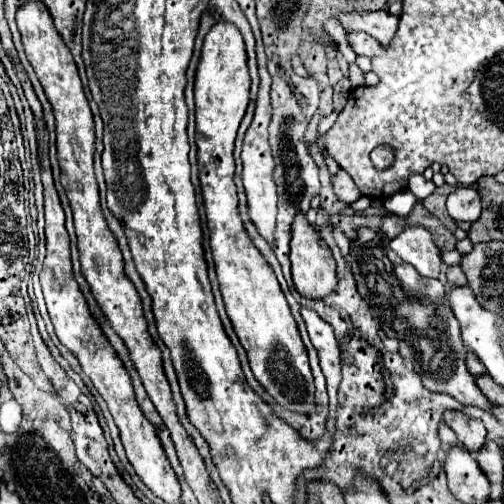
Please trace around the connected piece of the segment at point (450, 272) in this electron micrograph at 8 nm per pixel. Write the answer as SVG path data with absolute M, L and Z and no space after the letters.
M450 266L450 268L446 270L446 278L448 278L448 282L450 282L452 286L464 286L464 284L466 284L466 276L462 274L462 270L460 270L458 266Z

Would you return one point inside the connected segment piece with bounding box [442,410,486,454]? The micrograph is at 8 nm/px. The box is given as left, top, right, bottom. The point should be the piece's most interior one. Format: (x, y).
(471, 433)

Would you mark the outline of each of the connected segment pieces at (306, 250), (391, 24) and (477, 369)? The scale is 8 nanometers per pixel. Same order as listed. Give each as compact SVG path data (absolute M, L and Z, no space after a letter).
M304 214L296 216L292 224L292 242L290 242L290 262L292 262L292 280L296 290L306 298L324 298L336 288L336 262L328 244L318 236L316 228L306 220Z
M366 10L366 12L346 12L338 16L346 32L366 32L374 36L380 44L388 44L394 32L398 30L398 16L388 10Z
M468 350L468 354L466 354L466 366L468 366L468 370L470 370L472 376L484 374L484 366L482 366L482 362L476 358L476 354L472 354L472 350Z

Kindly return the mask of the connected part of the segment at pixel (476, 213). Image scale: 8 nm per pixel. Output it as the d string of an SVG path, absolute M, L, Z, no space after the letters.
M458 186L450 196L448 196L448 214L460 222L474 222L476 218L480 218L480 196L474 188L470 186Z

